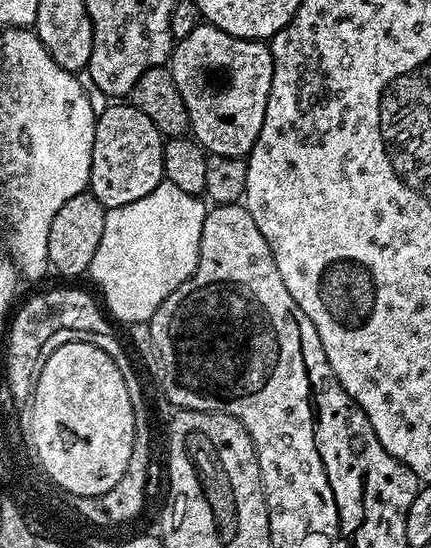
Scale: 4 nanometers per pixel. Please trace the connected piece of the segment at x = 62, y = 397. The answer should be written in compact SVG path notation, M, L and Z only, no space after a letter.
M87 342L65 343L63 347L54 351L53 355L49 355L49 359L45 360L45 367L42 368L41 375L34 378L34 392L31 394L30 401L32 403L30 432L34 446L37 447L37 454L40 455L41 467L50 484L52 481L53 484L60 485L65 491L64 494L94 499L102 498L104 493L117 487L117 479L121 479L121 475L125 475L125 467L129 467L129 455L133 455L135 420L133 419L133 399L129 399L129 387L125 387L125 378L121 375L117 363L113 363L113 359L109 359L109 355L105 355L105 351L101 351L100 348Z

